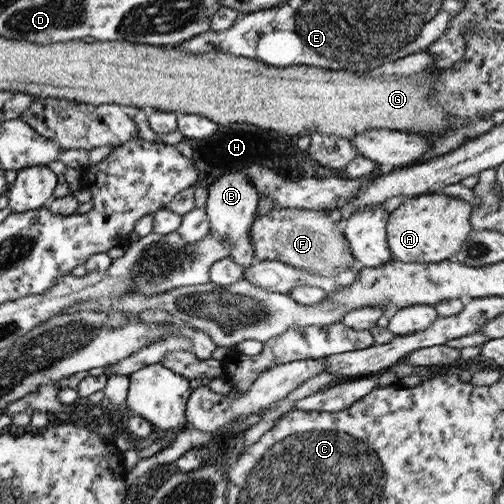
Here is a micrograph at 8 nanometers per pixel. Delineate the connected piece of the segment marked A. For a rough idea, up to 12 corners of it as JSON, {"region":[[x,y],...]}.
{"region":[[440,191],[388,213],[391,256],[452,260],[472,229],[472,206]]}

